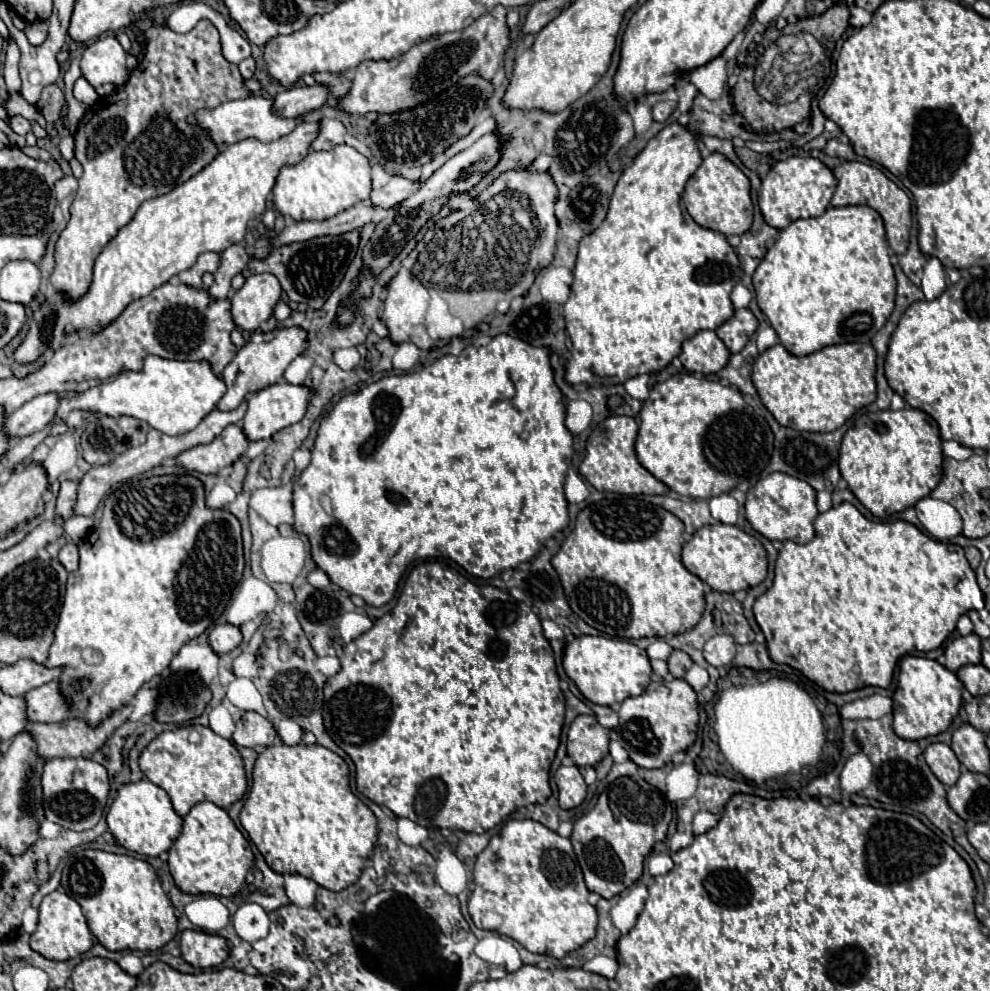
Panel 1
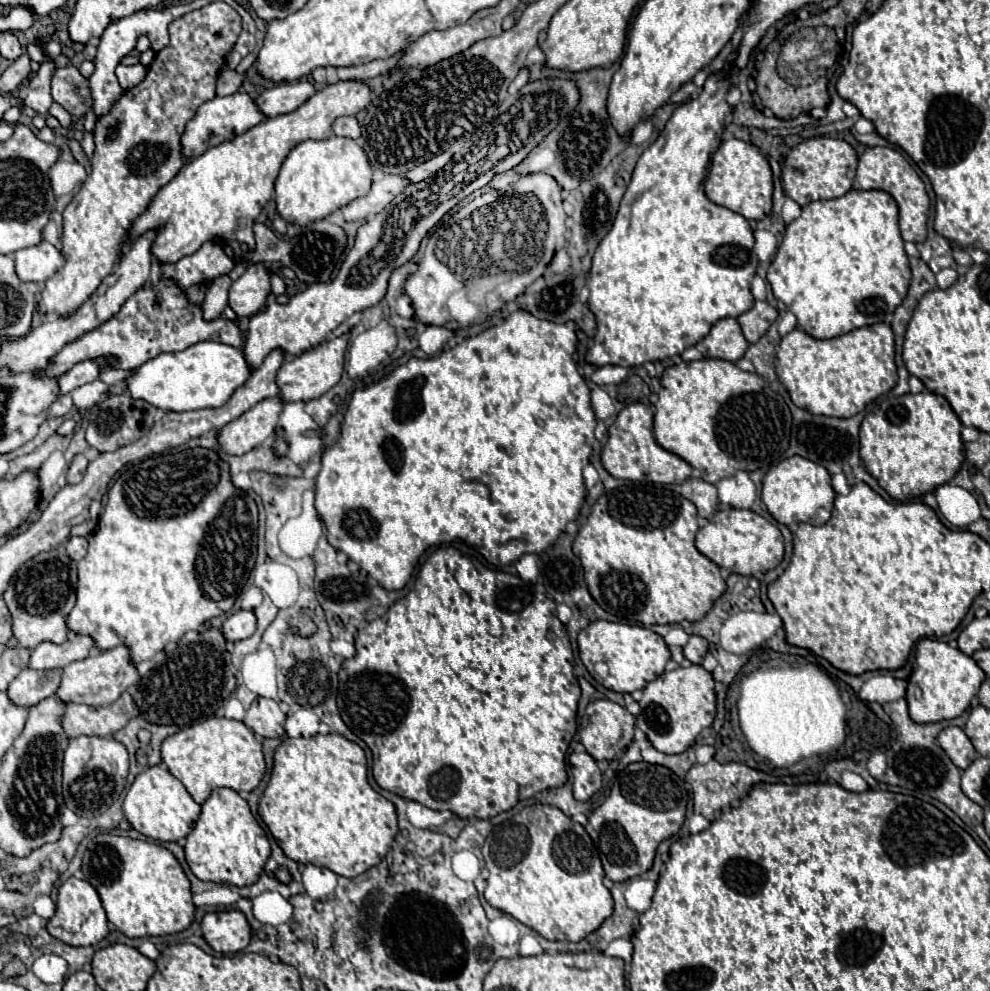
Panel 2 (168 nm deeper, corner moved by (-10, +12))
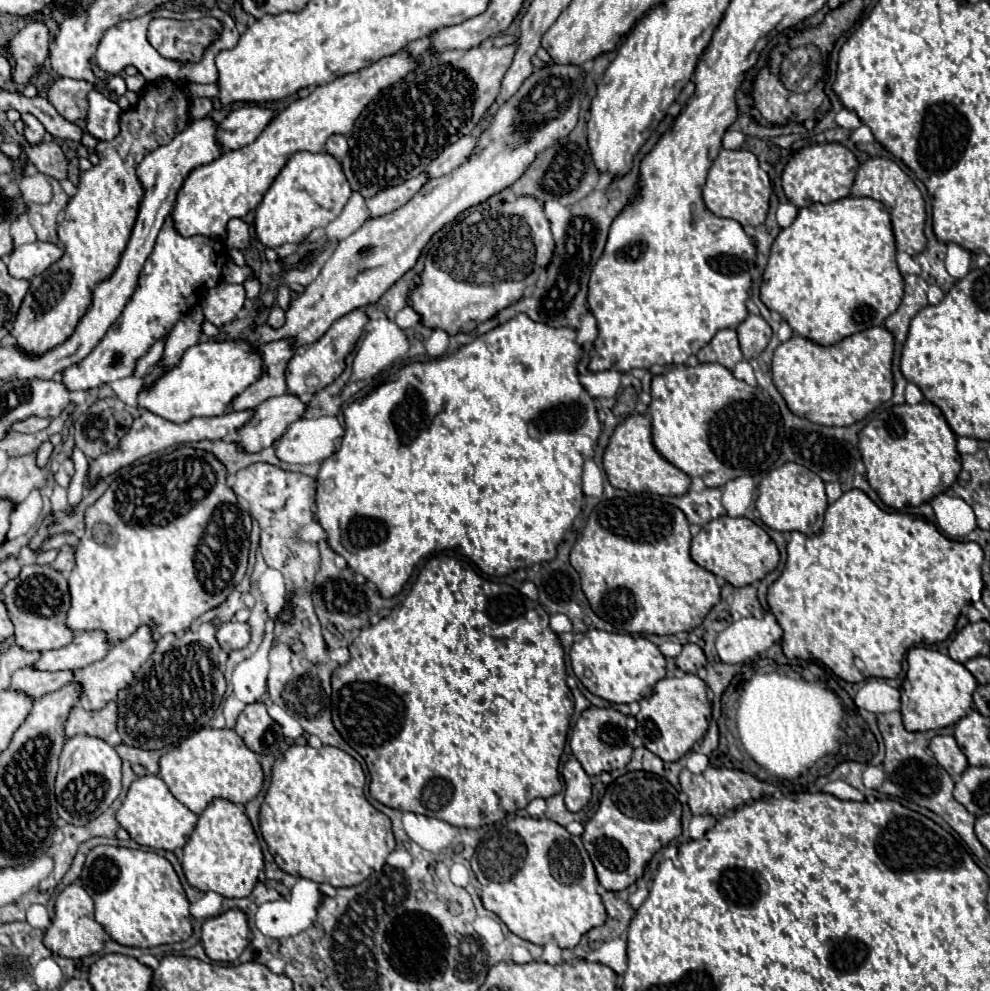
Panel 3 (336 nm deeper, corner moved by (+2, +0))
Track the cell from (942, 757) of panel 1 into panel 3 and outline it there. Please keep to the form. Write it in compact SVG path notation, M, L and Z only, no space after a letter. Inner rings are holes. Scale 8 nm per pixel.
M948 734L934 736L932 742L930 742L930 750L932 750L934 758L938 760L938 764L952 778L958 778L968 768L968 760L966 760L964 752L960 750L960 746L958 746L954 736L948 736Z

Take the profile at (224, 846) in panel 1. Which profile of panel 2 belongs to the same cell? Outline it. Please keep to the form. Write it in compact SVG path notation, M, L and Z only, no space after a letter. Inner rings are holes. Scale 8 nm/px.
M218 788L202 804L200 818L186 838L184 852L196 878L230 886L248 886L258 880L270 856L270 842L252 816L246 800L230 788Z

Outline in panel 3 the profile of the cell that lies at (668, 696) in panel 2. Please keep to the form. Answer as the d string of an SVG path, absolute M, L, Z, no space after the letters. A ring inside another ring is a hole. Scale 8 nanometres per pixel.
M682 674L660 680L652 696L640 700L640 712L636 714L636 720L636 732L644 738L644 744L650 752L666 762L680 760L686 752L692 750L694 742L704 738L712 720L712 708L706 696L704 680L700 680L696 674Z

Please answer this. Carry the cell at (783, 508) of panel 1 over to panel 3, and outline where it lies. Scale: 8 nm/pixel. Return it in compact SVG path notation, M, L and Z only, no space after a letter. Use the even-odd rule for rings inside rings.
M786 462L780 468L768 472L758 486L760 494L756 500L756 508L760 518L766 526L778 532L802 532L802 534L816 534L824 522L824 510L828 506L824 482L812 470L804 470L804 466L796 462Z

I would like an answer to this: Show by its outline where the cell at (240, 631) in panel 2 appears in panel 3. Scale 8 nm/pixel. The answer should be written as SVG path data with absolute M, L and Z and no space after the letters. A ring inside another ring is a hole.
M224 622L218 626L216 638L222 646L222 650L240 650L250 642L250 626L240 622Z

